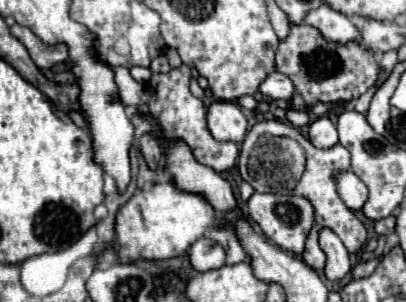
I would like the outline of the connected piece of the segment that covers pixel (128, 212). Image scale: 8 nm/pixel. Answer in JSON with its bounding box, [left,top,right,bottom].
[114,182,214,262]

